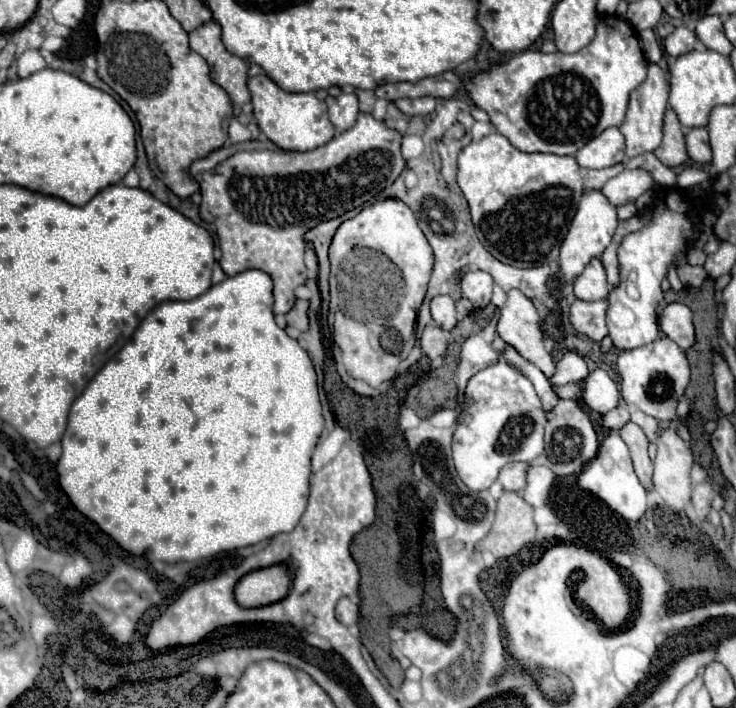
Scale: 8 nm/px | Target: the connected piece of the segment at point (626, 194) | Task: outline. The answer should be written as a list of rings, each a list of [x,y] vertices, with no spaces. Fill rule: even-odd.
[[[627,169],[621,171],[617,177],[609,179],[601,191],[613,205],[625,205],[625,203],[633,203],[639,195],[653,191],[653,187],[655,187],[655,179],[649,171]]]

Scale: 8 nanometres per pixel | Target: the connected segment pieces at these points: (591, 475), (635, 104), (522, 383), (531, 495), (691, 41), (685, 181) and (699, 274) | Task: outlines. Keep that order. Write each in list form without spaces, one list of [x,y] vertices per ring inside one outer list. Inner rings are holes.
[[[615,431],[605,437],[595,459],[591,459],[591,463],[583,465],[583,471],[577,475],[577,483],[581,489],[585,489],[585,491],[593,493],[595,497],[599,497],[601,501],[605,501],[625,521],[639,521],[643,517],[643,513],[647,511],[647,493],[641,487],[637,475],[633,471],[633,463],[631,463],[627,445]]]
[[[651,63],[647,79],[635,91],[631,91],[631,99],[629,99],[625,121],[619,127],[621,133],[625,135],[627,157],[637,157],[637,155],[641,155],[645,151],[655,151],[659,147],[659,143],[661,143],[661,127],[663,127],[663,113],[665,113],[665,107],[667,107],[667,97],[669,97],[669,83],[665,79],[665,73],[663,73],[663,69],[659,65]]]
[[[499,359],[495,365],[479,371],[469,379],[465,389],[463,411],[457,421],[457,431],[453,435],[453,461],[459,473],[459,479],[471,491],[489,489],[501,471],[511,461],[531,461],[539,453],[543,453],[543,427],[545,427],[545,411],[541,407],[541,399],[535,393],[533,383],[515,367],[511,367],[505,359]],[[529,415],[533,419],[533,447],[523,447],[521,451],[501,453],[497,451],[499,435],[511,417]]]
[[[531,467],[527,475],[527,487],[523,489],[523,499],[533,505],[541,507],[549,499],[549,491],[555,483],[555,473],[549,467]]]
[[[677,27],[671,35],[667,35],[667,37],[663,39],[663,45],[665,45],[667,55],[679,57],[679,55],[695,49],[695,45],[697,45],[697,35],[695,35],[695,31],[687,29],[687,27]]]
[[[685,167],[679,177],[677,177],[677,187],[679,189],[687,189],[687,187],[693,187],[693,185],[699,185],[703,181],[709,179],[709,173],[703,171],[703,169],[697,169],[697,167]]]
[[[683,265],[679,267],[679,279],[683,285],[687,287],[701,287],[703,281],[707,279],[707,273],[703,267],[691,267],[691,265]]]

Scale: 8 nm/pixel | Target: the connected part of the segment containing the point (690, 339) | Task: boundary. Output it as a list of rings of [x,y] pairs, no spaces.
[[[669,303],[659,317],[661,331],[671,337],[681,349],[689,349],[695,343],[691,309],[683,303]]]

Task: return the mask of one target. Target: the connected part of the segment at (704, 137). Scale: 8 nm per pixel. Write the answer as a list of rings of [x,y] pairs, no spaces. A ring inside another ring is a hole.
[[[695,127],[685,133],[685,145],[687,155],[695,163],[711,163],[711,147],[709,147],[709,135],[705,127]]]

